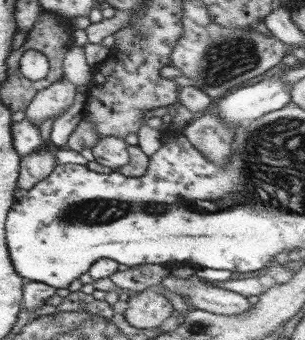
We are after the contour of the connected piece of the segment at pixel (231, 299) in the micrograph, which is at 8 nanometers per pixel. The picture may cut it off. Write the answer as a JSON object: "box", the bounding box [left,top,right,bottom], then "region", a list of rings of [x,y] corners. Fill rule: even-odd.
{"box":[161,273,252,315],"region":[[[171,273],[161,280],[162,288],[186,298],[194,308],[219,315],[244,313],[252,307],[244,296],[231,290],[216,287],[196,275],[189,278],[178,278]]]}

